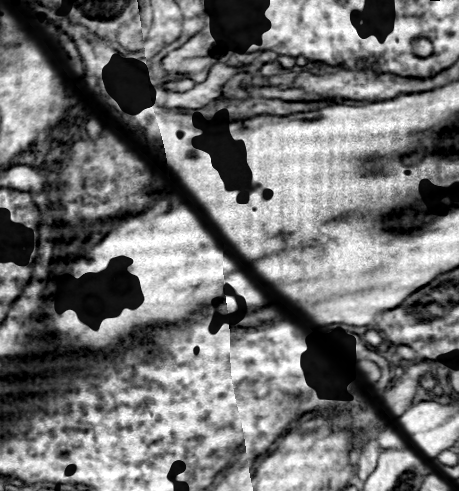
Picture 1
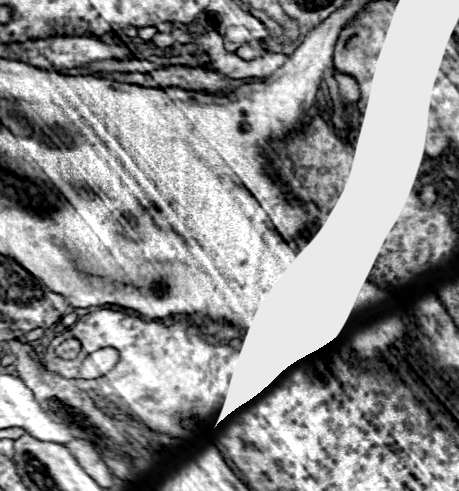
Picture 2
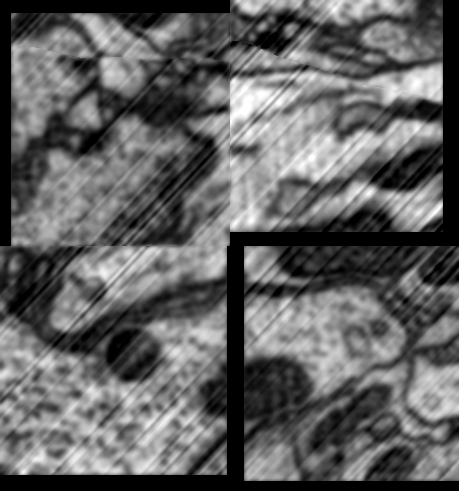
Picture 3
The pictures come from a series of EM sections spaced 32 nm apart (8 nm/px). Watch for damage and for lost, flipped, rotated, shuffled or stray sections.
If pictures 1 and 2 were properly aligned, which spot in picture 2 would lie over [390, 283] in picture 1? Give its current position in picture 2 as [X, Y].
[57, 266]

